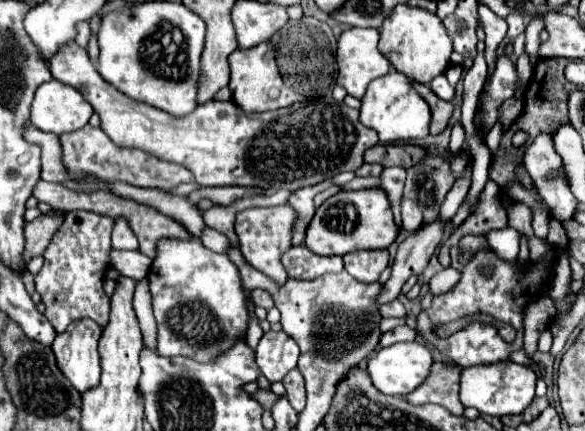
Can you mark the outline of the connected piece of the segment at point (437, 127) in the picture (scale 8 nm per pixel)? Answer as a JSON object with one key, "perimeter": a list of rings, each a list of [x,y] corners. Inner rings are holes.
{"perimeter":[[[413,84],[413,86],[415,86],[415,90],[425,98],[425,102],[429,102],[429,106],[431,106],[431,114],[433,114],[431,134],[433,134],[433,136],[441,134],[441,132],[447,128],[447,124],[449,124],[449,120],[451,120],[451,116],[453,116],[453,104],[441,100],[439,96],[435,96],[433,90],[431,90],[429,86],[425,86],[425,84]]]}

